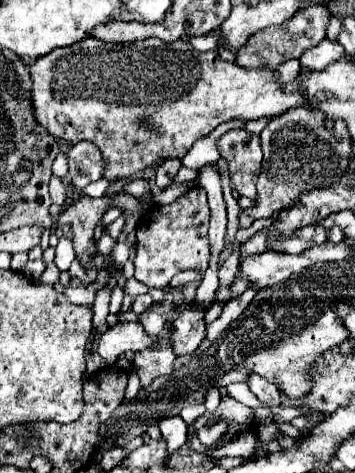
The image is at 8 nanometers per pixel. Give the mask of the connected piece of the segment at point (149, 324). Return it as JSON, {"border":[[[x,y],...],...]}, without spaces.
{"border":[[[168,288],[164,292],[164,298],[160,302],[154,302],[148,308],[148,312],[144,312],[140,316],[136,316],[132,309],[126,313],[119,311],[117,314],[120,322],[134,321],[142,324],[144,332],[154,340],[150,344],[150,348],[158,348],[160,340],[170,340],[174,356],[192,354],[200,346],[200,342],[206,338],[204,316],[206,316],[206,310],[196,306],[196,300],[186,300],[182,294],[182,288]]]}

